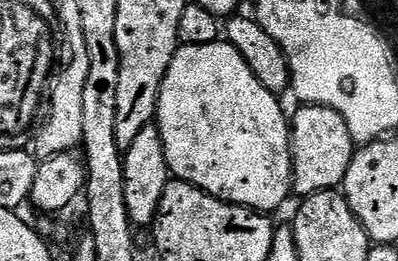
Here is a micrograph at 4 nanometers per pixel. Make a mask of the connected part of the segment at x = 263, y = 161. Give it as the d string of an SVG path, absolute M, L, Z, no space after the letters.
M226 42L206 46L177 47L160 87L160 101L154 121L162 134L169 173L177 180L193 184L206 194L227 204L241 204L253 212L272 214L284 204L292 190L292 134L277 93L266 90L246 66L246 58Z

